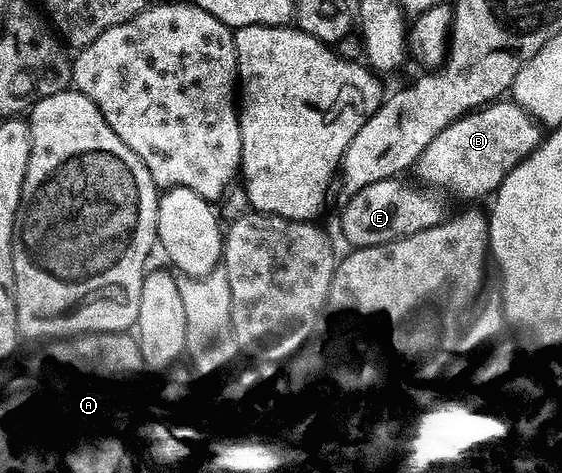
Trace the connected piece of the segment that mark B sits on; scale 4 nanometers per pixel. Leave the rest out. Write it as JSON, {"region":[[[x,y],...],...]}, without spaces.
{"region":[[[496,101],[462,115],[441,129],[441,133],[425,145],[415,163],[413,175],[420,184],[434,187],[448,196],[456,195],[459,199],[491,197],[501,181],[505,181],[510,171],[525,161],[529,153],[536,151],[544,138],[540,120],[524,107],[514,101]]]}

